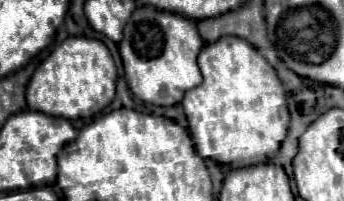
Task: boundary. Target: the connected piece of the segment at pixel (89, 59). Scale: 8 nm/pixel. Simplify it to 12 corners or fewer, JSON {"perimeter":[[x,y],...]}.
{"perimeter":[[71,36],[35,70],[27,104],[67,120],[115,98],[101,40]]}

